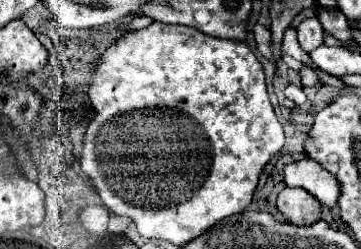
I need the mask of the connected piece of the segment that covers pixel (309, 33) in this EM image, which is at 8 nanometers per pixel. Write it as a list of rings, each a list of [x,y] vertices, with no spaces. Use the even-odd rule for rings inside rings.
[[[305,19],[297,27],[297,35],[299,35],[301,49],[305,49],[305,53],[311,53],[313,49],[323,45],[323,27],[317,19]]]

